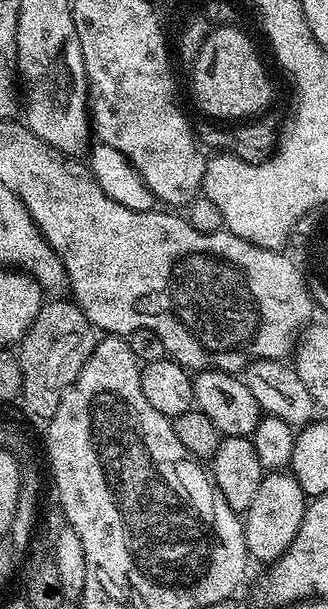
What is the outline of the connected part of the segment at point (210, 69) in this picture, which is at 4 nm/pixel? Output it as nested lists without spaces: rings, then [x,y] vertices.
[[[230,24],[210,28],[205,45],[199,47],[191,66],[198,107],[205,109],[209,117],[222,117],[225,123],[237,123],[244,114],[268,110],[271,105],[269,90],[273,87],[260,55],[253,53],[252,39],[235,28],[239,27]]]

